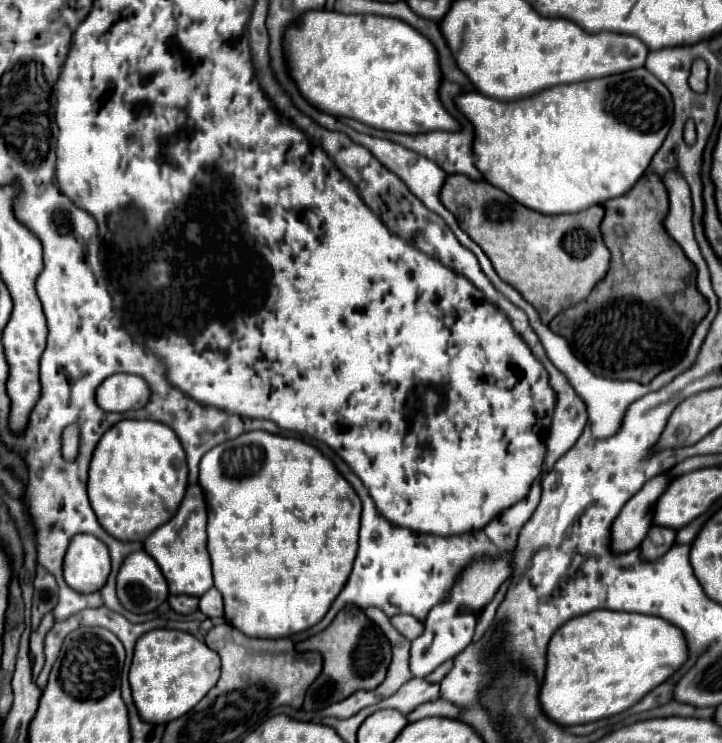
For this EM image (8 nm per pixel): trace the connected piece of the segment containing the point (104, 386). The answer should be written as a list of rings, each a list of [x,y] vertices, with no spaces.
[[[111,375],[97,389],[97,403],[105,411],[131,411],[147,405],[151,389],[143,377],[137,375]]]

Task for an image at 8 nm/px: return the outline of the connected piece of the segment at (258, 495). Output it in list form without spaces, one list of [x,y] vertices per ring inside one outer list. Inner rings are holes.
[[[249,431],[239,435],[237,439],[225,441],[217,447],[213,447],[199,465],[199,485],[203,487],[205,499],[207,499],[207,550],[211,555],[212,574],[215,577],[215,587],[223,595],[225,603],[225,619],[247,633],[249,637],[289,637],[293,633],[305,631],[313,625],[317,625],[325,613],[329,611],[331,603],[343,589],[343,585],[349,579],[349,573],[353,569],[353,561],[357,555],[357,535],[359,535],[359,519],[361,519],[361,501],[353,487],[343,479],[343,475],[335,469],[335,465],[317,449],[311,447],[299,439],[293,437],[279,437],[271,435],[267,431]]]

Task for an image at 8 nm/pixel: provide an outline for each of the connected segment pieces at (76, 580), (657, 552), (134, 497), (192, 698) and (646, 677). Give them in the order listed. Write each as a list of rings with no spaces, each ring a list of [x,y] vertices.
[[[75,535],[63,563],[67,585],[77,593],[99,591],[111,573],[111,559],[107,545],[93,535]]]
[[[651,527],[647,537],[643,539],[639,551],[643,561],[653,561],[659,559],[661,555],[665,555],[675,543],[675,531],[673,529],[665,529],[665,527]]]
[[[149,419],[119,421],[101,437],[89,465],[87,493],[91,507],[99,519],[99,525],[119,541],[143,543],[149,533],[153,533],[159,525],[167,523],[175,515],[175,509],[179,509],[179,503],[187,489],[187,473],[189,471],[187,471],[185,451],[177,435],[167,425]]]
[[[153,629],[139,637],[129,671],[129,683],[139,717],[147,723],[169,723],[189,713],[219,681],[221,659],[203,641],[185,631]]]
[[[597,609],[579,617],[569,619],[561,625],[547,647],[547,667],[545,677],[539,687],[541,711],[557,725],[583,725],[597,719],[617,715],[637,701],[641,701],[653,687],[663,683],[671,673],[675,673],[687,659],[687,647],[683,633],[653,615],[641,613],[621,613],[609,609]]]

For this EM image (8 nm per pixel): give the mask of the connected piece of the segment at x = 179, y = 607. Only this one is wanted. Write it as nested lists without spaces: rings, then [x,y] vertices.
[[[171,595],[169,605],[173,607],[173,611],[177,611],[181,615],[187,615],[187,613],[193,613],[197,609],[199,599],[191,597],[191,595]]]

